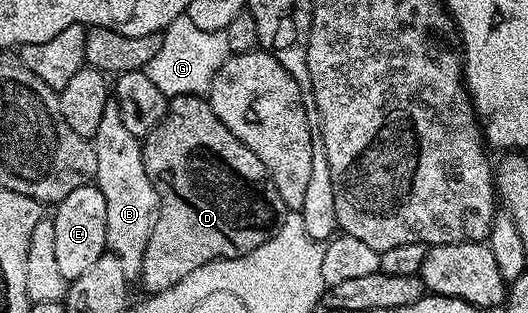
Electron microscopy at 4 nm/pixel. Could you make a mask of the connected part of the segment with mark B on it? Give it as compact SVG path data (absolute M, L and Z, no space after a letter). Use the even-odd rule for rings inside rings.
M116 104L106 106L103 120L99 120L97 133L91 139L97 157L97 176L95 184L99 192L103 192L103 200L107 200L107 220L105 221L105 245L108 253L114 254L123 264L123 272L130 280L136 279L141 272L143 252L147 252L147 240L151 240L151 232L155 232L155 220L159 216L159 200L151 180L147 176L147 168L143 168L141 159L142 139L135 137L121 119Z

